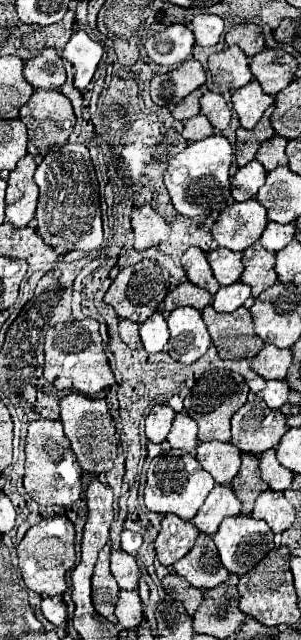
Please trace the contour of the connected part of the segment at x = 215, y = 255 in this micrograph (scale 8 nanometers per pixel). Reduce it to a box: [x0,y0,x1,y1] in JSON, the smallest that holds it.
[207,247,245,285]

